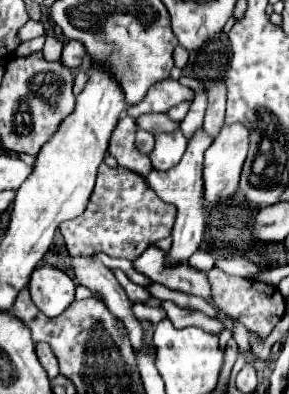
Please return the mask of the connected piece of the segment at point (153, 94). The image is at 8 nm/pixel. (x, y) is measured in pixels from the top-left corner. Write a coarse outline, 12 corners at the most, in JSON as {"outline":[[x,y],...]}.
{"outline":[[167,79],[151,87],[127,113],[135,119],[147,113],[167,113],[197,93]]}

